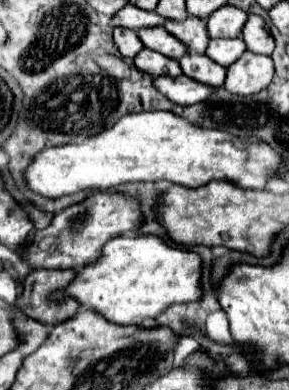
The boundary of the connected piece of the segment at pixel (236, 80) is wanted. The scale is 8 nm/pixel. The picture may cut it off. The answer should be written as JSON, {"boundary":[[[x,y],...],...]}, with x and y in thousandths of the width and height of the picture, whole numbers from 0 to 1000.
{"boundary":[[[848,131],[820,162],[792,167],[779,228],[806,244],[875,244],[945,208],[945,156],[924,141]]]}

